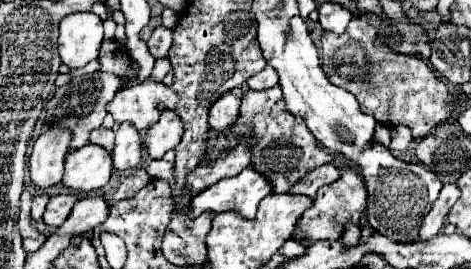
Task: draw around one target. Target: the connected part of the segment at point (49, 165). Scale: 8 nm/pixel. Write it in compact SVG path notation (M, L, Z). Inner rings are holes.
M52 125L44 127L36 143L32 145L30 155L30 183L46 189L58 183L64 175L64 161L70 149L70 133L66 129L54 129Z

